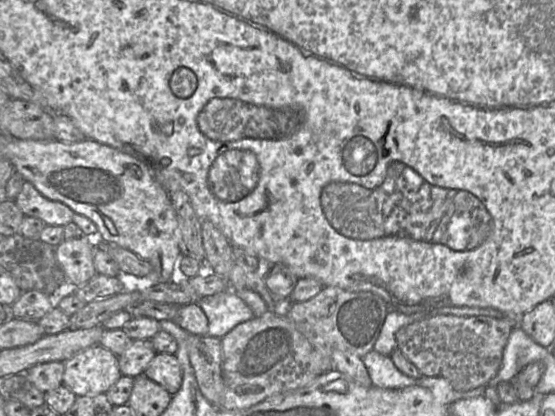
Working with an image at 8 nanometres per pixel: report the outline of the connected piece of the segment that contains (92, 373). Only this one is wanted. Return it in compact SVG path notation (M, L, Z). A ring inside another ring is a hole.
M97 344L65 361L63 385L76 396L106 393L122 376L118 356Z

